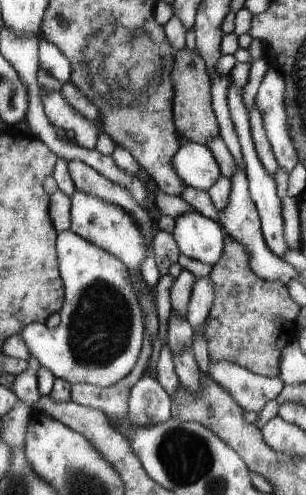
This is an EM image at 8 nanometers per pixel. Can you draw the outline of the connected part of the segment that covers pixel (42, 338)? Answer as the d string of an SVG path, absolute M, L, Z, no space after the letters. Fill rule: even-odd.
M69 229L57 234L57 255L60 274L64 282L64 303L57 327L33 324L22 330L20 336L28 345L32 357L47 368L57 379L69 383L86 383L95 387L109 387L128 377L139 361L139 350L143 342L143 318L137 304L138 296L130 284L129 270L110 253L84 240Z

